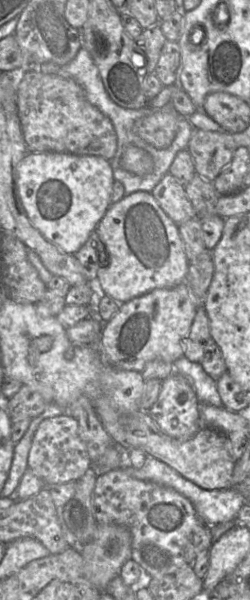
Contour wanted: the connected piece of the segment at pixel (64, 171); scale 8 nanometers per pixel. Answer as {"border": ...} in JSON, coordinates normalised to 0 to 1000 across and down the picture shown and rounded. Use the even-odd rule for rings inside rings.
{"border":[[[112,253],[68,280],[80,335],[124,373],[252,420],[300,425],[444,343],[448,270],[396,260]]]}

